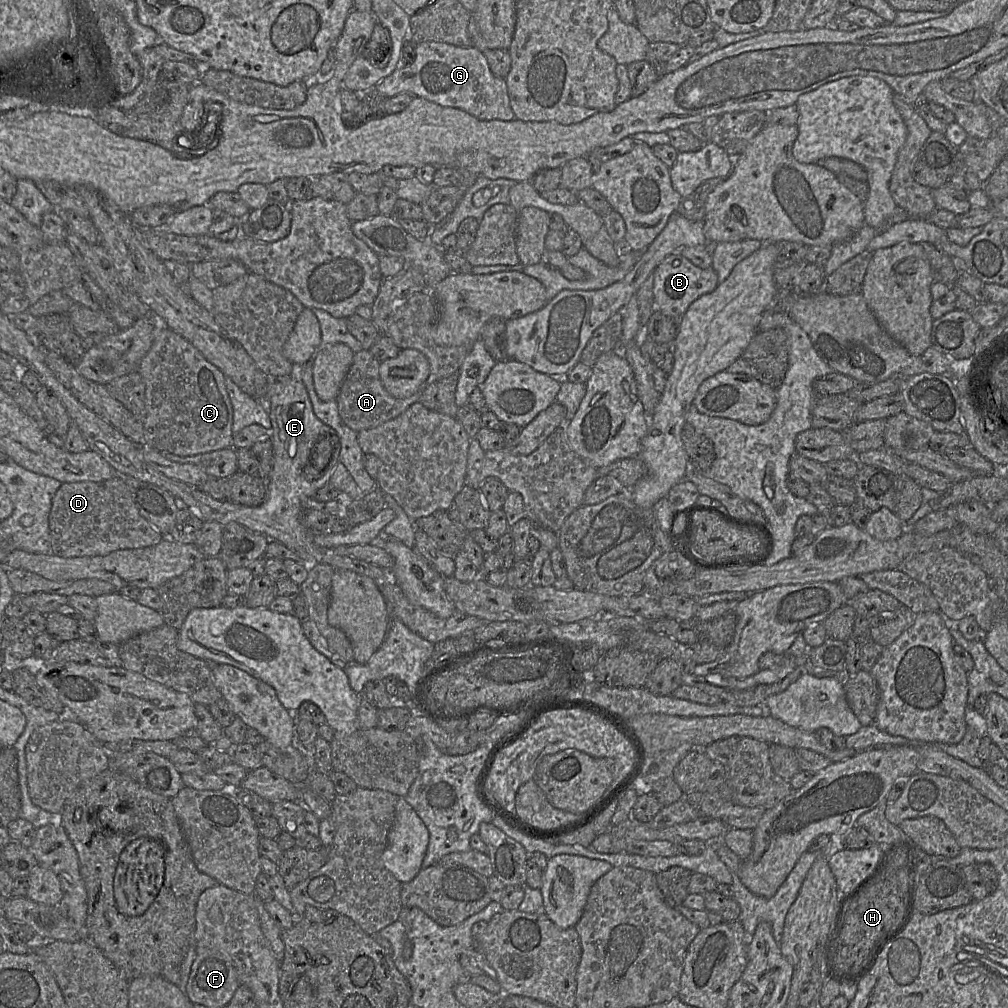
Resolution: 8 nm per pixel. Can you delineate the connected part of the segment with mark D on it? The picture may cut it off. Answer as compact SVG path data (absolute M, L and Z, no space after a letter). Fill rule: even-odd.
M121 477L103 482L63 483L52 498L49 530L51 553L64 558L104 556L117 550L146 548L164 538L140 515Z

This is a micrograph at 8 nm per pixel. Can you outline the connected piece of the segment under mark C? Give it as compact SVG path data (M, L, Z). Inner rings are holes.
M159 323L152 346L142 358L137 372L145 383L146 416L143 428L146 445L161 453L178 456L194 456L232 447L233 409L225 376L188 340Z

